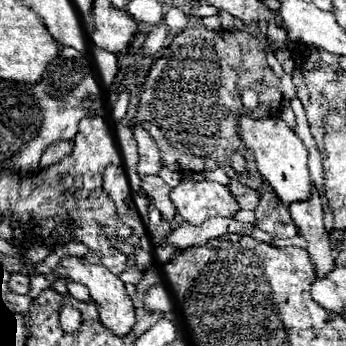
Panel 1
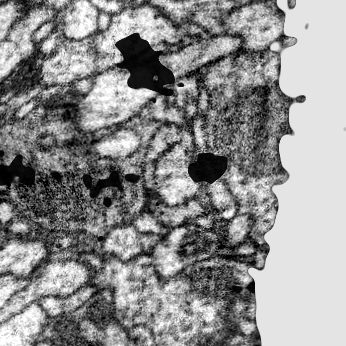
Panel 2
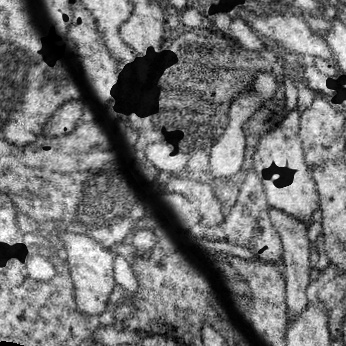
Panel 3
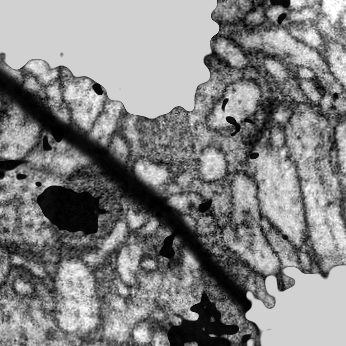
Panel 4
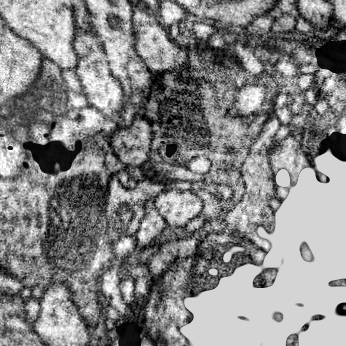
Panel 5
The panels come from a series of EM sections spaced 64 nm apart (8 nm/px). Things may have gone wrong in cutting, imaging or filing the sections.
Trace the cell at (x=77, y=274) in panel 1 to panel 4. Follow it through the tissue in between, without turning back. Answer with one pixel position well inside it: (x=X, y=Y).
(x=78, y=309)

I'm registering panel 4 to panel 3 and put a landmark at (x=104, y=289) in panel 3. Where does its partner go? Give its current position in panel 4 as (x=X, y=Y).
(x=89, y=305)

